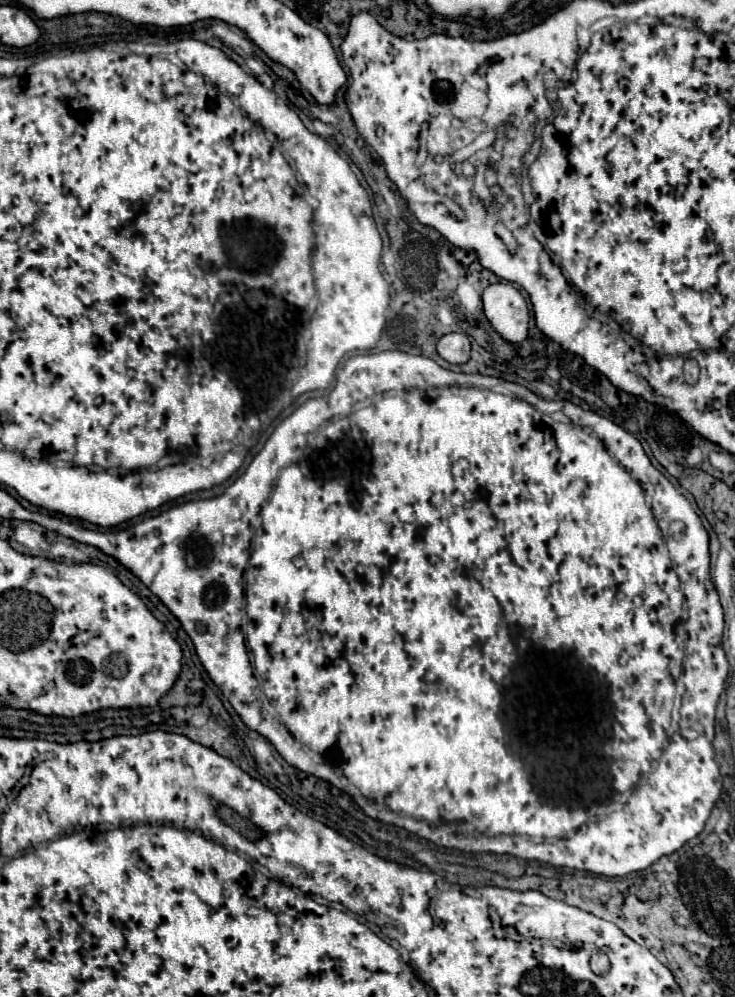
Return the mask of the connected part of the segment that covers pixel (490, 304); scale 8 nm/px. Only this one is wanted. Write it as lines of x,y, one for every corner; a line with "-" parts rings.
507,281
483,291
483,311
493,329
509,343
521,343
529,333
529,307
523,295

